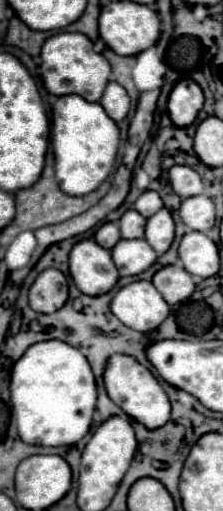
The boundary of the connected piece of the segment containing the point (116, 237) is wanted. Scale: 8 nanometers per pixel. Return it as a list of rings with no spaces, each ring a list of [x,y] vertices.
[[[104,223],[98,231],[96,231],[96,235],[94,235],[94,239],[96,239],[96,243],[98,245],[102,245],[104,249],[112,249],[118,241],[120,241],[120,229],[118,229],[118,225],[116,223]]]

